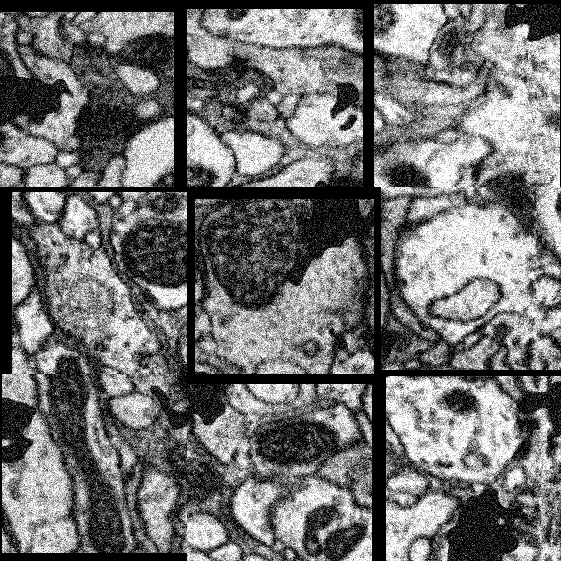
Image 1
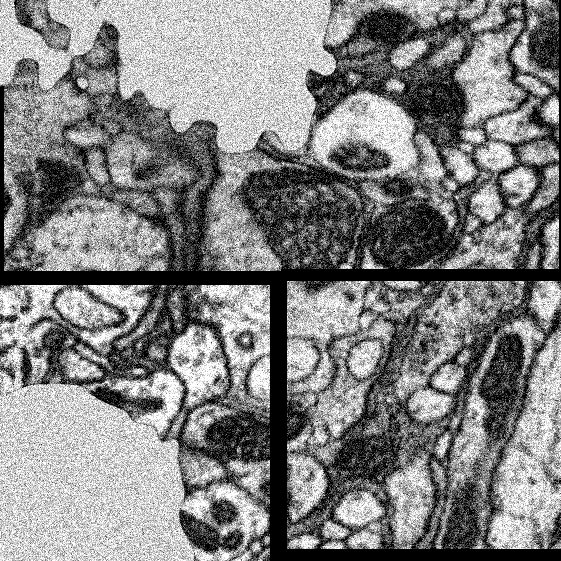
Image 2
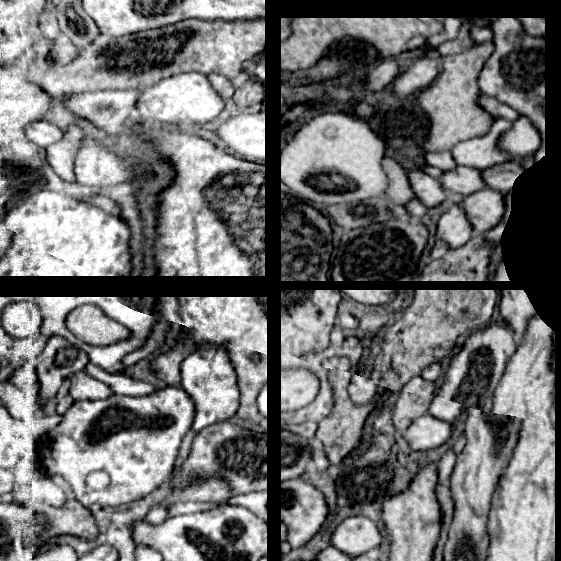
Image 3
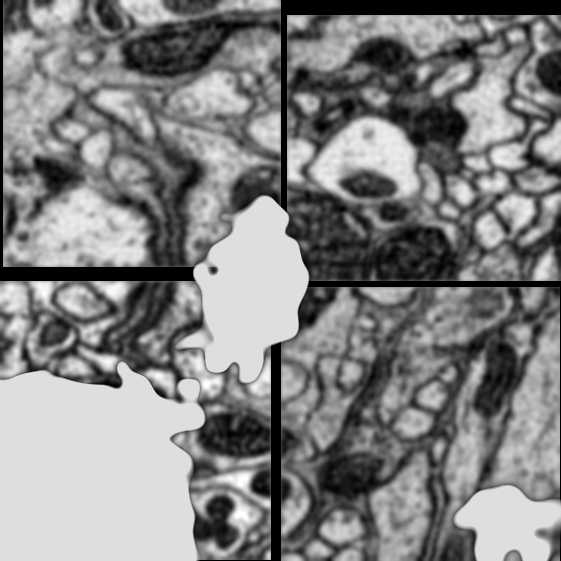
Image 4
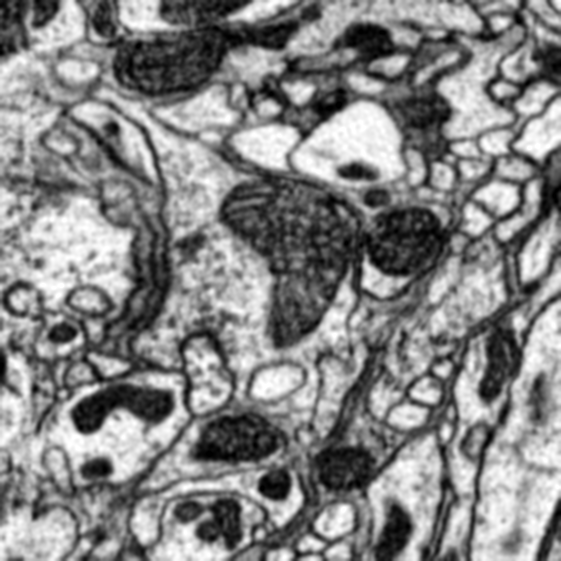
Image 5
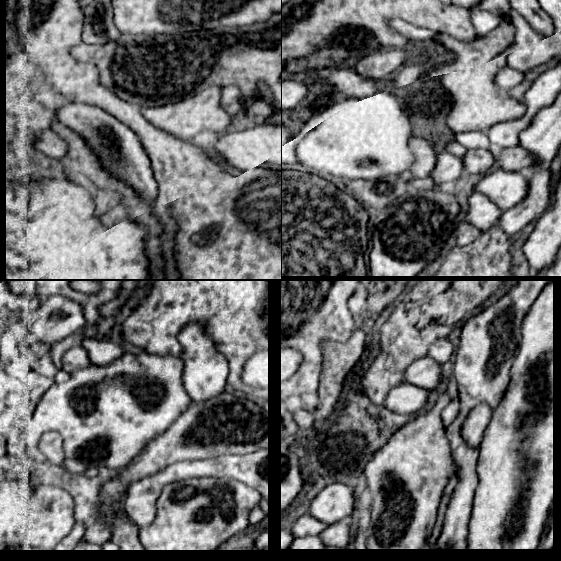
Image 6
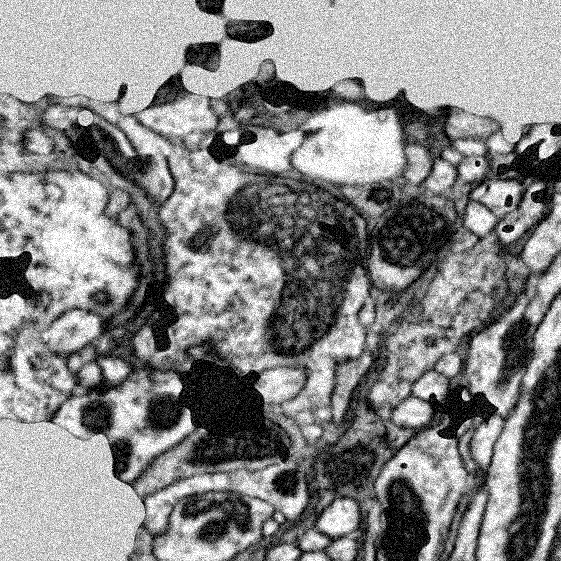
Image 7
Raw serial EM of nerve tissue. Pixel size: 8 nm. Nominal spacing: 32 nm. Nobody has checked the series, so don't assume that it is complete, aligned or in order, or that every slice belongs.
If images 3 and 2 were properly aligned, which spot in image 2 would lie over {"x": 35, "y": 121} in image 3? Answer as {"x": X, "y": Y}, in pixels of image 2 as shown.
{"x": 70, "y": 122}

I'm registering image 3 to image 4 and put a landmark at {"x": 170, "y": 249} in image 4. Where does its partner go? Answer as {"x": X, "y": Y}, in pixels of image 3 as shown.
{"x": 137, "y": 252}

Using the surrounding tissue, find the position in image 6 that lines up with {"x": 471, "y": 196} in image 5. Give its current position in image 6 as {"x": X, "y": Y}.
{"x": 483, "y": 187}

